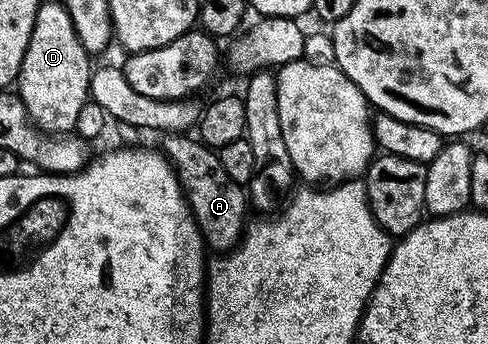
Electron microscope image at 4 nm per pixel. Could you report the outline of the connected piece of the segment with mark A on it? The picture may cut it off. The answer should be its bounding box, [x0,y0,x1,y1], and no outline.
[161,134,249,254]

